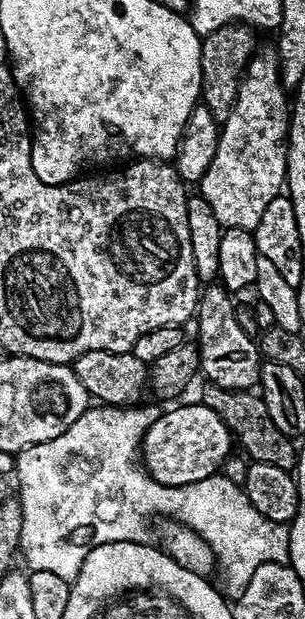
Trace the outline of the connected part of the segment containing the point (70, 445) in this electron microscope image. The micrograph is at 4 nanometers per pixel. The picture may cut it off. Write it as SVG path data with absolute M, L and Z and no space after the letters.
M151 403L144 407L142 404L129 407L91 405L80 416L80 420L60 432L60 436L18 451L16 494L22 499L24 512L21 557L26 557L30 570L53 572L55 576L71 583L80 572L80 564L84 564L89 547L109 542L146 542L146 521L153 514L166 514L162 516L169 516L189 530L195 530L206 541L208 548L212 548L217 573L222 573L221 589L227 599L236 600L244 592L248 580L252 580L252 572L256 572L260 564L289 563L289 525L268 520L268 516L260 516L260 512L252 508L252 500L248 500L245 489L232 484L232 480L222 477L221 473L183 486L165 486L156 481L139 465L143 437L162 413L161 407L156 406L157 403Z

